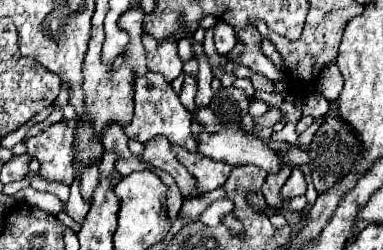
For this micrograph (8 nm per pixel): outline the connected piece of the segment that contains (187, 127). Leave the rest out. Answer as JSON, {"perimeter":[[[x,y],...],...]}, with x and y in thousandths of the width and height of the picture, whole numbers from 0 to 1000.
{"perimeter":[[[384,288],[379,304],[352,320],[352,464],[321,520],[337,560],[358,552],[368,576],[389,568],[405,544],[431,544],[446,576],[514,608],[514,568],[499,552],[499,456],[483,440],[446,336],[436,336],[431,312],[405,288]]]}

